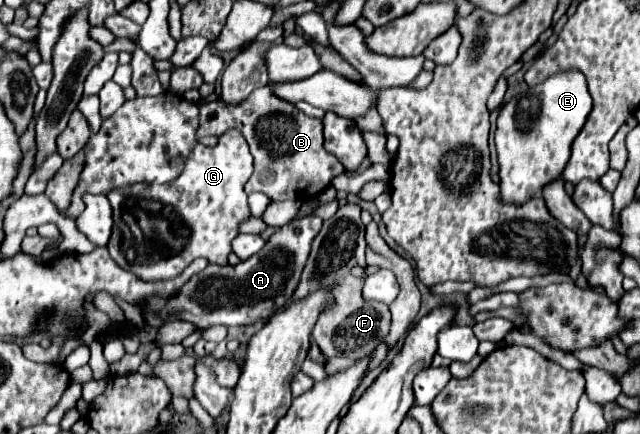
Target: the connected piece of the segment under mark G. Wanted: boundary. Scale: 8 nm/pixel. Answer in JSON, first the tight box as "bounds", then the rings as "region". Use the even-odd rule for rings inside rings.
{"bounds":[108,131,252,281],"region":[[[226,131],[216,147],[206,147],[206,145],[194,147],[182,175],[172,183],[142,187],[142,189],[120,187],[110,191],[108,199],[114,209],[114,231],[108,245],[110,255],[120,267],[128,269],[142,281],[174,279],[196,257],[204,257],[208,259],[208,263],[214,265],[228,265],[228,255],[232,253],[232,239],[240,233],[240,225],[252,217],[248,207],[248,193],[244,191],[244,185],[250,179],[250,175],[252,175],[252,155],[246,139],[238,131]],[[124,191],[130,193],[126,199],[124,199]]]}

